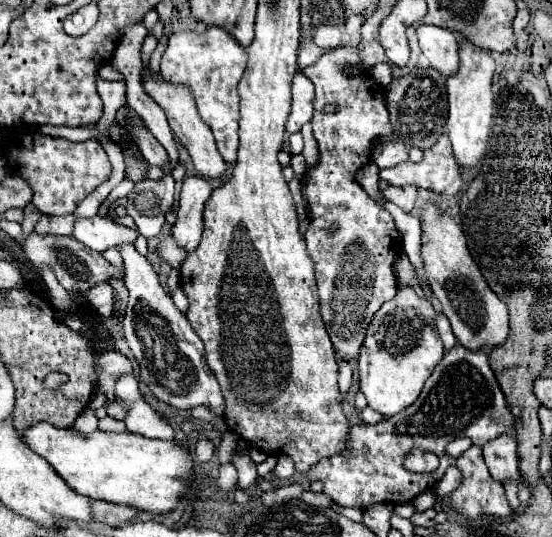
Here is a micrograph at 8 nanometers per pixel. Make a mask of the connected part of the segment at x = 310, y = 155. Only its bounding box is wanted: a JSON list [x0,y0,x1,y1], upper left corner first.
[301,123,319,167]

